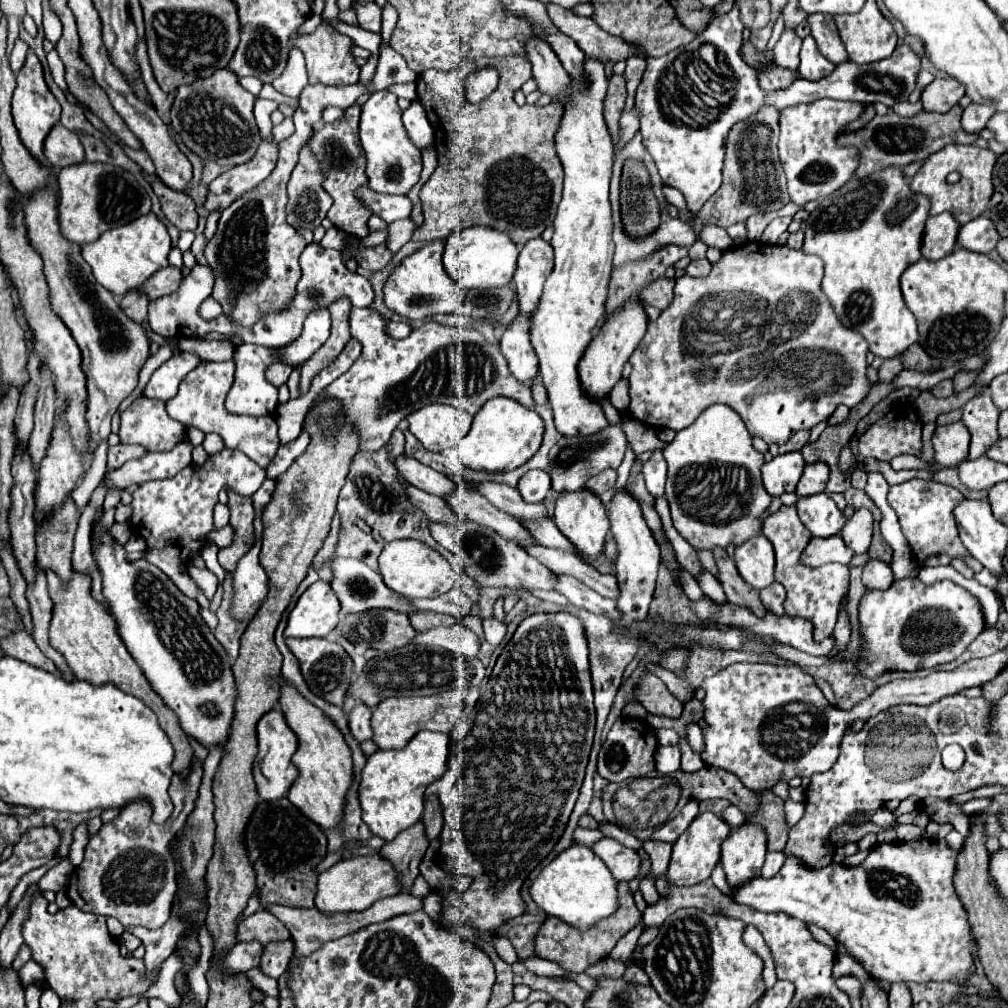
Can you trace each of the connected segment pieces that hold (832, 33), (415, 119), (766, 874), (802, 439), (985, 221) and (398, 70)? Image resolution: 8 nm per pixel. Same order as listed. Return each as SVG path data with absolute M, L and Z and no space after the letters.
M809 14L807 24L811 30L811 36L815 38L819 50L825 58L829 58L833 64L841 64L847 60L847 52L839 40L837 26L833 16L829 14Z
M413 100L411 108L407 112L403 112L403 126L407 130L409 140L419 150L427 150L433 144L433 128L425 116L423 106L417 100Z
M767 852L767 860L763 866L763 878L773 878L781 870L783 860L785 860L783 852Z
M799 430L799 432L793 434L785 444L781 444L781 446L773 444L773 446L769 446L769 452L771 452L771 456L795 452L795 450L801 450L807 442L809 442L809 430Z
M979 216L971 222L967 222L965 226L961 226L959 236L957 236L957 244L965 250L971 252L979 252L979 254L989 254L999 242L999 234L993 226L993 222L989 222L989 218Z
M379 46L381 56L379 56L379 64L377 64L377 74L373 78L373 84L369 86L369 90L383 90L389 84L395 82L415 82L417 74L405 64L405 58L395 52L391 46Z

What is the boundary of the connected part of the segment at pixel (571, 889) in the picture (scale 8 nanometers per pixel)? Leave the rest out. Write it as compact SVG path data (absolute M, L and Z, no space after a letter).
M581 844L569 846L553 858L533 880L529 894L549 916L557 916L577 928L593 926L599 918L609 916L617 908L617 880L611 876L605 862L601 862L591 848Z

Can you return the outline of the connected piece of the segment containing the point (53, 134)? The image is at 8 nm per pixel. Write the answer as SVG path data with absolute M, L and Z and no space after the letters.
M55 124L43 142L45 160L61 170L71 164L81 164L85 160L83 146L75 132L69 132L63 124Z

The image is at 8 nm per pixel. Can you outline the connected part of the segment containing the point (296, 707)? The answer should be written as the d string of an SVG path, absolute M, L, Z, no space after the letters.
M283 676L277 678L279 686L279 706L283 710L285 722L299 738L299 748L293 754L293 764L299 770L297 780L293 782L287 798L313 822L317 822L323 830L341 822L343 804L347 788L353 780L353 762L351 748L345 742L343 732L337 724L315 704L305 700L301 692L287 682Z

